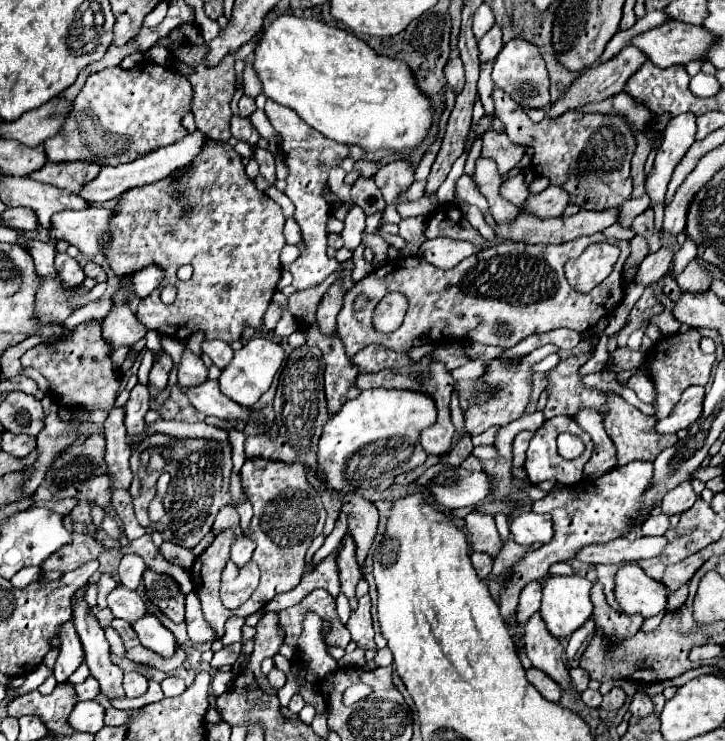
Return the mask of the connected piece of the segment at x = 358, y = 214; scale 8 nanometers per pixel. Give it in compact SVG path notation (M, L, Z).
M355 205L349 211L349 215L345 219L345 229L341 233L341 237L345 241L345 247L349 247L353 251L362 241L363 229L365 229L365 213L359 205Z

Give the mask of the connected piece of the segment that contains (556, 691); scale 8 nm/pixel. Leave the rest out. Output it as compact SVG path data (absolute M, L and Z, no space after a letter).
M529 667L527 671L527 681L531 683L531 685L535 685L535 689L547 699L547 701L553 701L553 703L557 703L559 701L559 697L561 697L561 687L559 687L559 683L555 683L553 679L549 679L549 675L545 675L543 671L539 671L537 667Z

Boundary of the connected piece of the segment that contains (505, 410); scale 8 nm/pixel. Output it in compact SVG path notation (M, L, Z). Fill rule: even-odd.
M545 345L533 353L529 353L529 357L517 359L517 361L501 361L501 359L493 359L489 361L489 371L483 377L485 383L493 383L495 385L495 393L493 399L481 403L481 405L471 405L465 413L465 427L471 435L483 433L489 427L503 427L515 419L519 419L525 411L525 405L529 401L529 393L531 393L531 367L535 363L539 363L541 359L545 359L548 355L557 353L559 349L555 345Z

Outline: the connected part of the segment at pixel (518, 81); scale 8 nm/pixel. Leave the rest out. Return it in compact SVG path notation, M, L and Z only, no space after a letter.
M521 39L509 41L495 59L493 81L499 89L509 93L523 109L547 109L549 105L549 77L545 61L541 59L537 47L531 43L525 43Z

